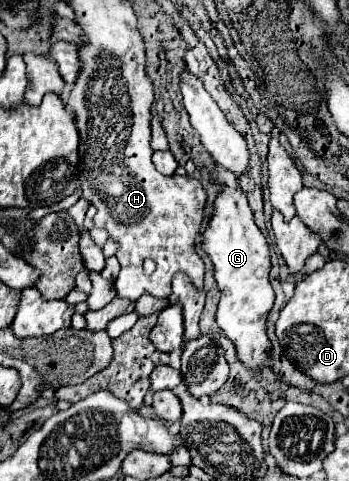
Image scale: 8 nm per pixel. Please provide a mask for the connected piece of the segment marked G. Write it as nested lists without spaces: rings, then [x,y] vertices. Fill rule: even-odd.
[[[221,185],[213,205],[213,217],[201,239],[201,249],[205,255],[209,255],[215,267],[215,281],[221,291],[217,307],[219,329],[235,343],[237,357],[249,369],[269,365],[267,351],[271,349],[271,343],[265,333],[265,321],[275,299],[269,283],[269,243],[261,229],[255,225],[253,211],[241,187]]]

